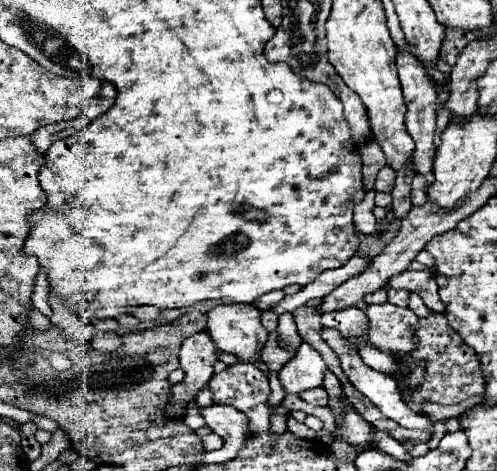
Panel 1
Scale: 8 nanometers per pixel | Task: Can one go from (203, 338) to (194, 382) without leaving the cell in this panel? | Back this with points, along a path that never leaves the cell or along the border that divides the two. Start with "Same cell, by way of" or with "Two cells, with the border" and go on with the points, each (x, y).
Same cell, by way of (196, 359)

